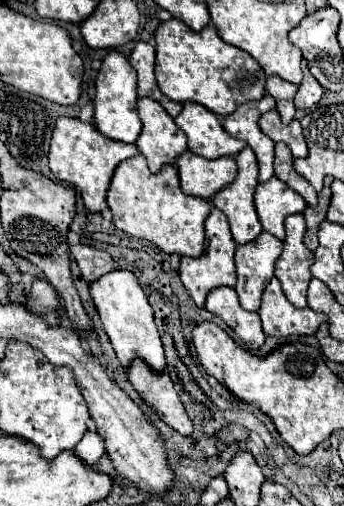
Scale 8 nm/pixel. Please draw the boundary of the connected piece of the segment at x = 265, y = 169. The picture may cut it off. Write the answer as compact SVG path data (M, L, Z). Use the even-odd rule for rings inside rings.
M265 94L261 100L255 102L245 102L241 106L237 106L237 110L229 116L223 118L223 128L227 134L245 140L253 152L257 154L257 162L259 162L259 182L267 182L273 176L273 148L275 142L271 142L271 138L267 138L261 130L259 130L259 116L263 112L269 112L275 108L275 100Z

